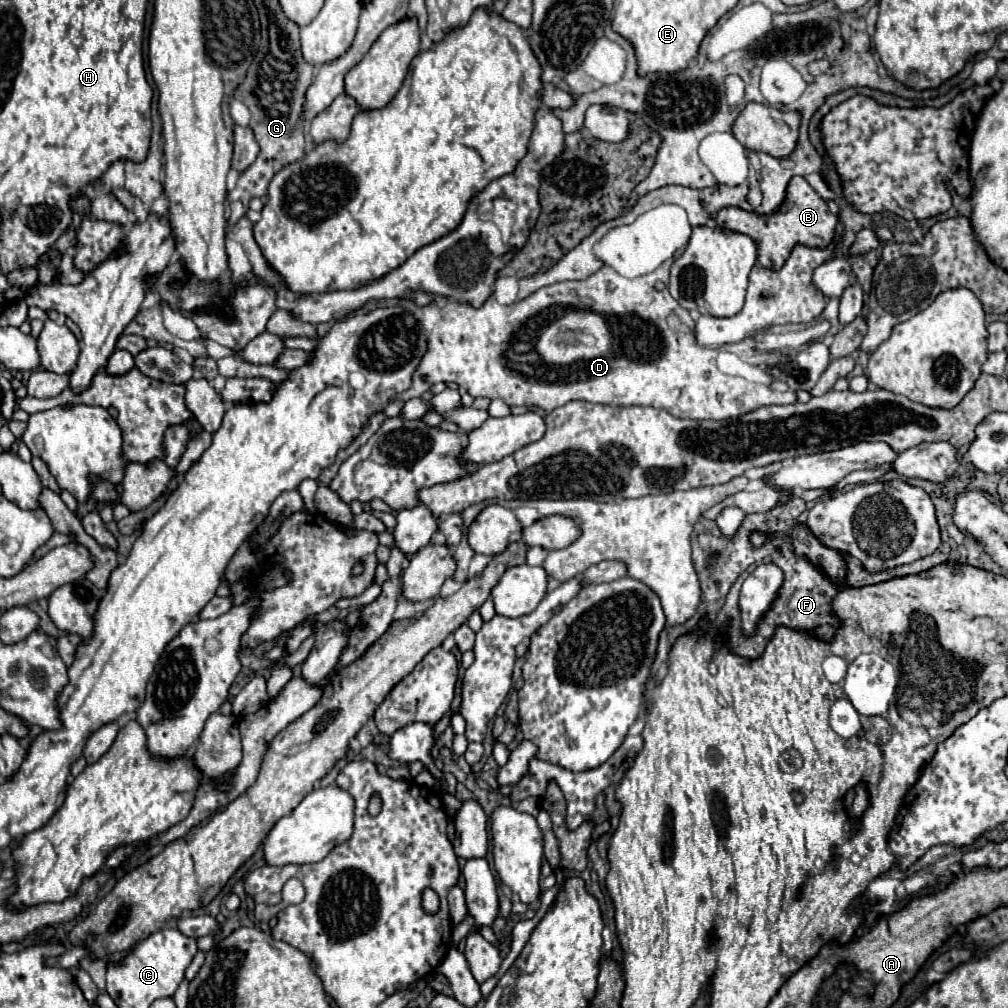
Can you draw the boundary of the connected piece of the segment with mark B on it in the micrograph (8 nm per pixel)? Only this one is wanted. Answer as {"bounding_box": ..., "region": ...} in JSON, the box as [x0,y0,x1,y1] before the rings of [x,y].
{"bounding_box":[715,176,837,270],"region":[[[795,176],[789,182],[785,204],[777,212],[769,216],[759,216],[739,208],[723,208],[715,216],[715,222],[725,230],[733,230],[753,238],[753,242],[757,244],[759,264],[771,270],[781,270],[797,244],[809,248],[827,248],[835,242],[837,234],[837,216],[829,210],[829,204],[801,176]]]}

